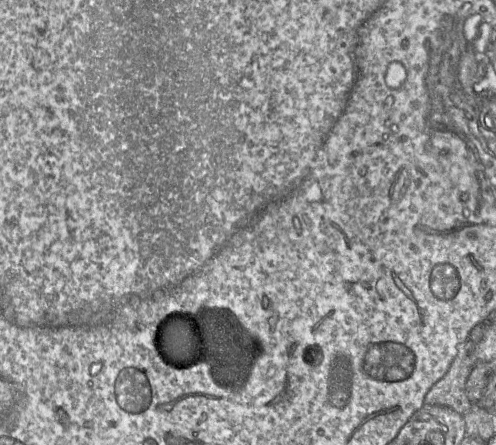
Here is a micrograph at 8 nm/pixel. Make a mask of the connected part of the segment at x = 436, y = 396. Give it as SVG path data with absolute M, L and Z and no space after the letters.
M467 339L461 345L446 374L427 392L424 403L440 405L453 409L457 413L466 414L473 403L465 392L466 381L477 359L474 355L475 344Z

